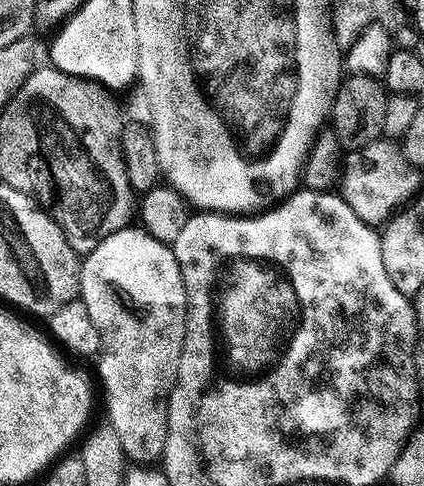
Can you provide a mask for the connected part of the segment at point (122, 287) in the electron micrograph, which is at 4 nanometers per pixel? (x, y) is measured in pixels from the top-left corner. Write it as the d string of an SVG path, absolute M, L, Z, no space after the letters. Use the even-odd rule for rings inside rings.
M127 226L116 230L116 234L108 234L108 238L104 238L104 242L100 242L100 246L96 246L96 250L85 253L82 260L82 277L80 278L80 299L84 302L84 306L88 306L88 315L92 317L92 322L96 322L96 326L100 330L102 350L96 357L96 363L98 363L98 376L102 379L102 388L106 391L106 412L110 415L107 416L108 422L114 427L116 434L120 434L120 446L125 456L134 454L134 460L148 456L156 440L166 440L166 415L170 406L170 391L174 389L174 379L178 376L182 347L186 337L186 291L184 290L184 278L180 274L180 266L176 262L173 247L170 244L157 241L141 226Z

